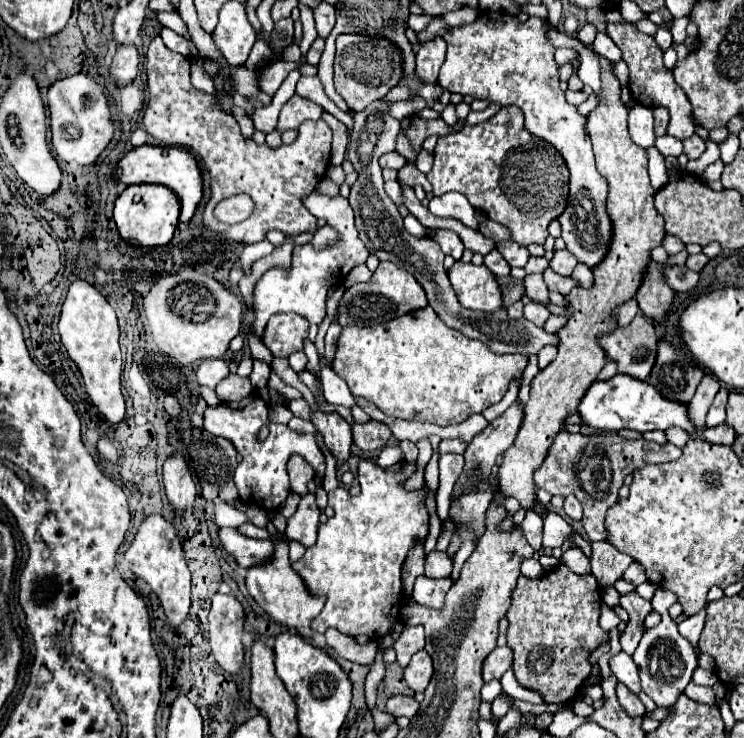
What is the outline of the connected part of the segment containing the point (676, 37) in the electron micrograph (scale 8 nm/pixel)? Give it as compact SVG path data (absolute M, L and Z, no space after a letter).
M681 18L681 20L673 20L671 22L671 36L673 36L673 44L683 44L685 42L685 26L689 24L689 18Z

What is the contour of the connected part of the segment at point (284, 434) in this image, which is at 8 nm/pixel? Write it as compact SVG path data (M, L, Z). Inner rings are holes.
M253 392L251 396L239 400L239 402L229 402L229 404L219 404L217 408L207 408L205 410L205 430L211 432L213 436L221 436L229 440L237 454L241 454L241 464L235 470L235 486L239 490L239 496L245 504L255 504L265 510L275 510L281 506L281 502L289 494L289 476L287 476L287 462L291 454L303 456L309 464L313 464L315 472L319 478L323 478L325 472L325 460L323 452L317 446L313 434L297 434L289 430L285 424L273 424L267 420L267 402ZM261 426L269 426L269 436L265 440L259 440L257 434Z

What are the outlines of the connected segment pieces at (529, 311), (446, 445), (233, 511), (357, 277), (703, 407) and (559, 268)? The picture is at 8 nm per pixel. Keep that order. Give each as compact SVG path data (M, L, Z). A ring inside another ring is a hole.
M529 302L523 306L523 316L529 318L531 322L535 322L537 326L543 326L543 322L549 318L549 310L541 304L535 304L535 302Z
M443 440L439 444L439 452L451 452L451 454L463 454L465 452L465 442L461 440Z
M215 502L215 524L219 528L223 528L223 526L237 528L239 524L245 524L245 522L249 522L245 512L239 512L237 508L233 508L225 502Z
M359 264L357 268L353 268L349 272L349 276L345 278L345 288L351 288L353 284L359 284L359 282L367 282L371 278L371 270L365 266L365 264Z
M705 374L691 404L689 404L689 418L697 428L705 428L705 412L709 410L709 404L713 402L713 396L719 390L719 382L715 376Z
M555 250L555 256L551 260L551 270L561 276L571 276L573 268L577 266L577 258L569 250Z

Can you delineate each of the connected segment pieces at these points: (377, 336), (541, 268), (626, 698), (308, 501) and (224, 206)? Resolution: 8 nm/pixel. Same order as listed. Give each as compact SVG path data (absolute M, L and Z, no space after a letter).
M427 306L409 312L377 326L347 326L337 340L333 370L347 382L353 396L371 400L379 410L403 420L425 420L439 426L459 424L471 414L479 414L491 404L497 404L509 390L511 378L521 384L523 370L527 368L523 354L495 354L481 340L471 340L461 332L447 328L437 314Z
M531 256L529 262L527 262L527 266L525 266L525 270L527 270L527 274L545 272L547 266L549 266L549 260L547 260L547 258L535 258L535 256Z
M623 684L617 686L617 698L619 698L621 706L625 708L625 712L627 712L631 718L643 718L643 714L645 714L643 702L641 702L633 692L629 692Z
M305 494L297 506L297 512L287 520L285 536L289 540L297 540L303 546L313 546L317 540L321 510L315 504L313 494Z
M249 196L225 198L215 208L215 216L227 224L237 224L237 222L245 220L251 212L253 212L253 200L249 200Z

